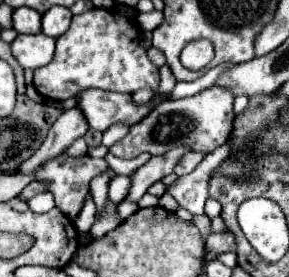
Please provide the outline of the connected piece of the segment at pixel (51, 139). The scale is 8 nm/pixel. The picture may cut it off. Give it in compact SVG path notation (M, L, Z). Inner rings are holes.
M78 107L64 111L64 113L56 119L56 123L52 125L52 129L48 131L48 137L44 139L42 147L40 147L28 161L22 163L20 173L30 173L32 169L40 167L44 161L48 161L48 159L64 153L64 149L66 149L72 141L84 137L86 131L88 131L88 121L86 121L84 113L82 113Z

